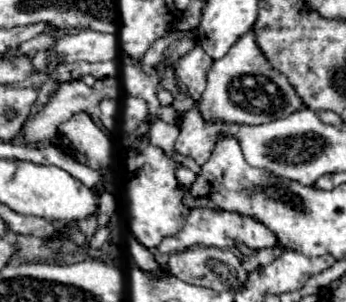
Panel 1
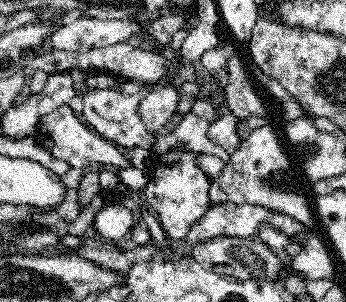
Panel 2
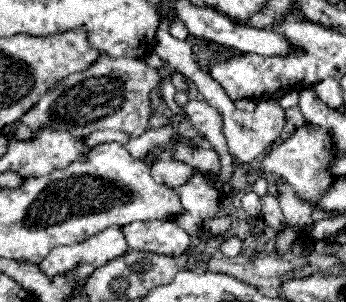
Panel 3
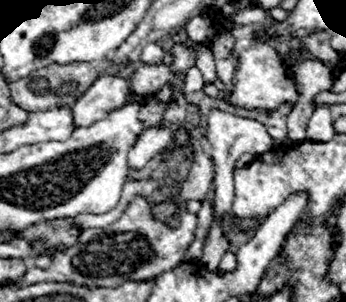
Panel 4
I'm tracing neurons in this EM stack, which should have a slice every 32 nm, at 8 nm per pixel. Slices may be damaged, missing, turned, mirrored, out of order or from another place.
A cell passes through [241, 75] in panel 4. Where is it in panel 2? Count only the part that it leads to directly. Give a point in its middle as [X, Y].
[62, 132]

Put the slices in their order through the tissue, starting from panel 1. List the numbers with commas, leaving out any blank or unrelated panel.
1, 2, 3, 4

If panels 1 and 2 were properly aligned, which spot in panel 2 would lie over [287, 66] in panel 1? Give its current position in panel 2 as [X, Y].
[278, 73]

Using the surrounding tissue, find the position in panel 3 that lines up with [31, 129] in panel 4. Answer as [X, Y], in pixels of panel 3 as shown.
[89, 252]

